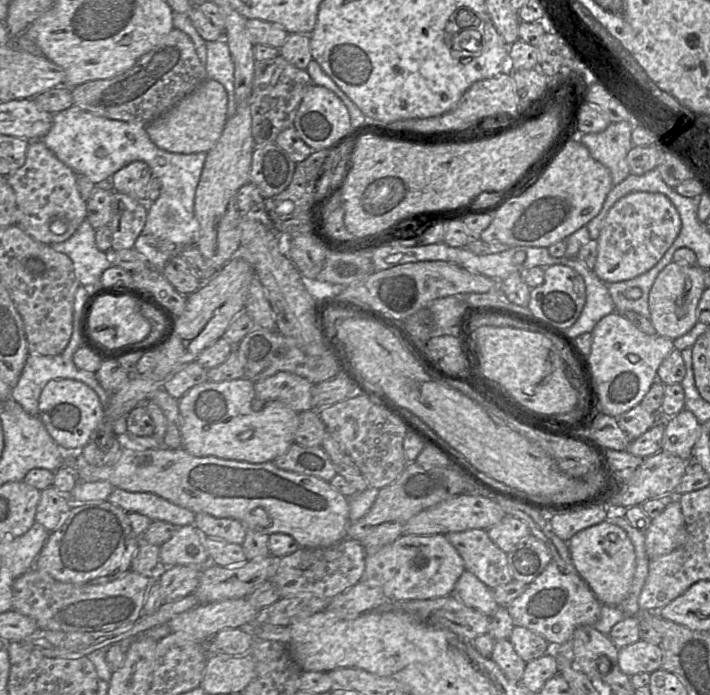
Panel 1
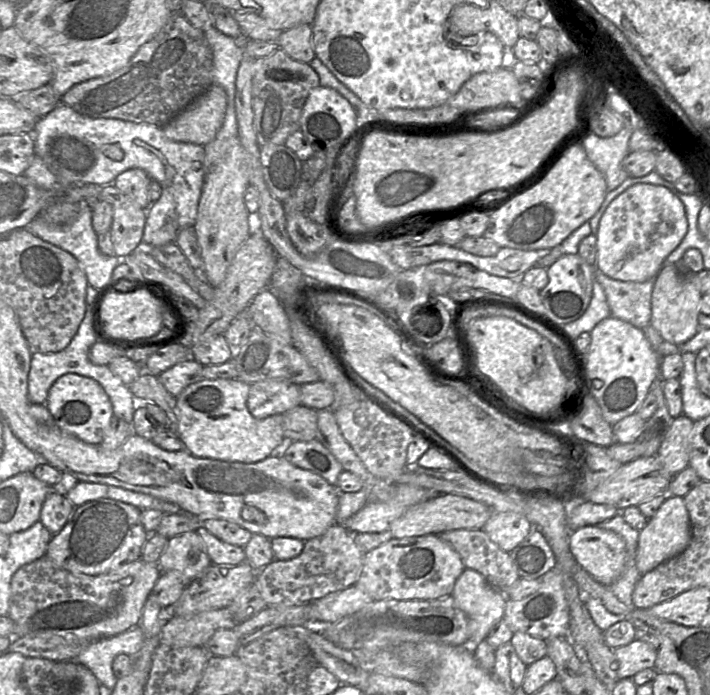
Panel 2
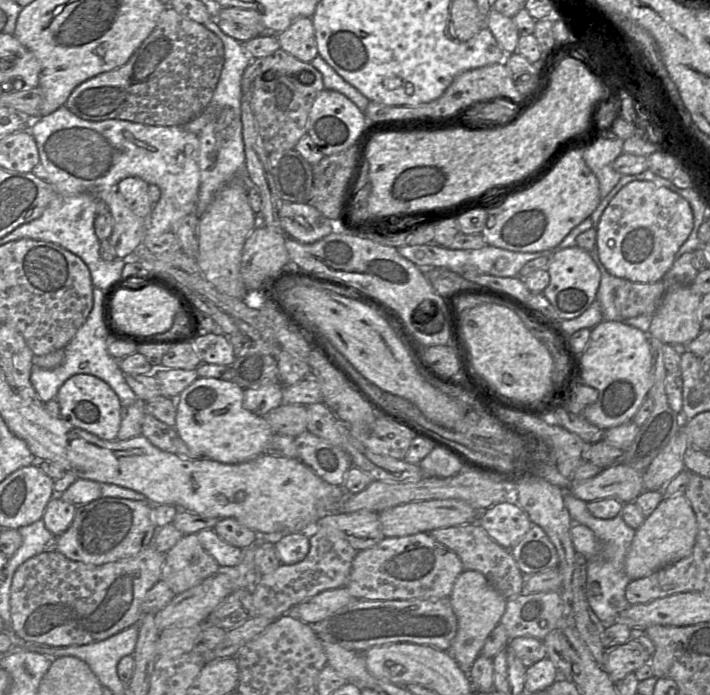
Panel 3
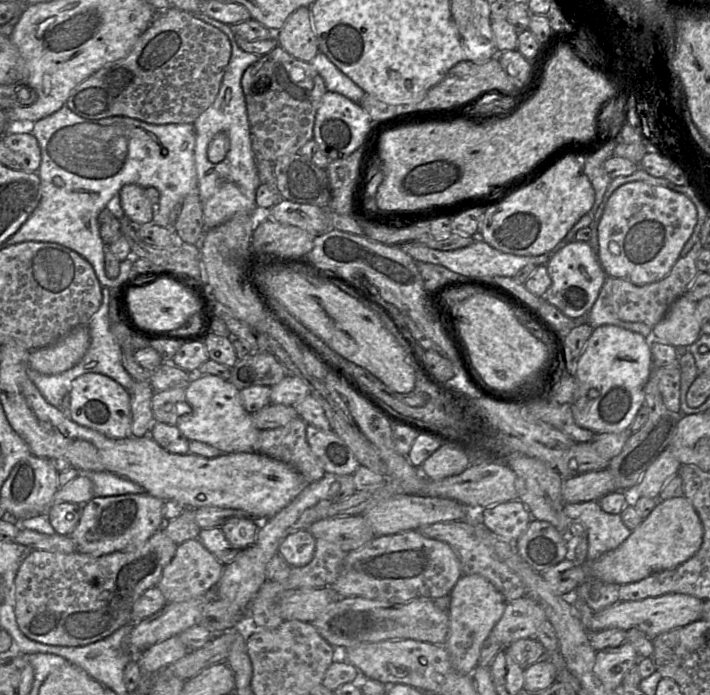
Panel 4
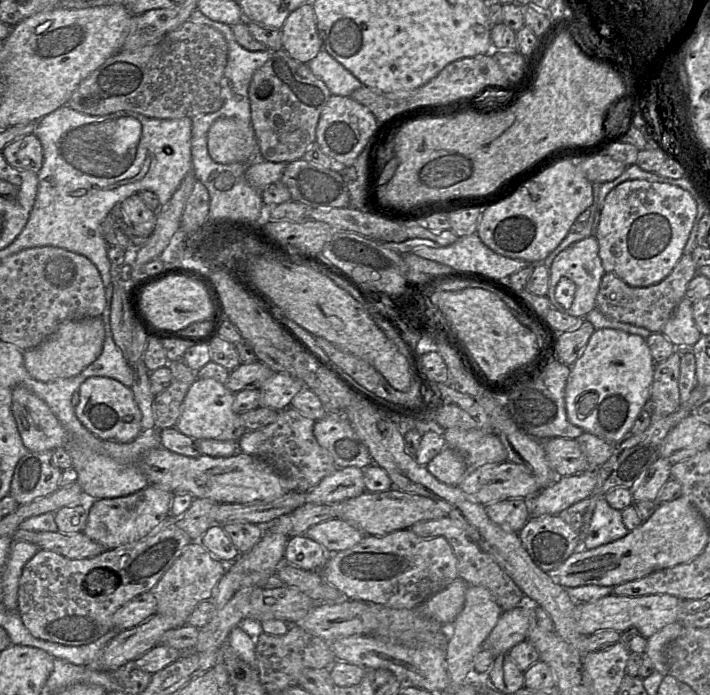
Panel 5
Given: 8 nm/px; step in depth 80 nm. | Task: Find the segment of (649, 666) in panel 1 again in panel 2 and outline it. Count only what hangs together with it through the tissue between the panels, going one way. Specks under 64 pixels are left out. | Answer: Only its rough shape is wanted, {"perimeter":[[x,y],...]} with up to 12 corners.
{"perimeter":[[634,639],[615,648],[619,679],[654,668],[657,650]]}

